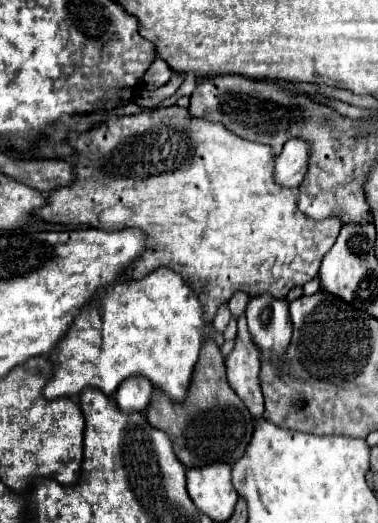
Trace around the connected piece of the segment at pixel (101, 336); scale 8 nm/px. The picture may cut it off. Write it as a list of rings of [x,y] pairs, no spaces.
[[[157,268],[145,280],[131,280],[117,284],[117,288],[109,288],[109,296],[105,296],[101,304],[89,304],[87,308],[75,319],[69,336],[61,340],[57,352],[49,356],[53,358],[55,374],[45,386],[45,398],[79,396],[89,386],[101,390],[105,396],[113,396],[127,378],[143,376],[161,392],[165,392],[173,402],[185,400],[201,344],[205,342],[207,322],[197,294],[185,284],[185,280],[177,272],[169,268]]]

